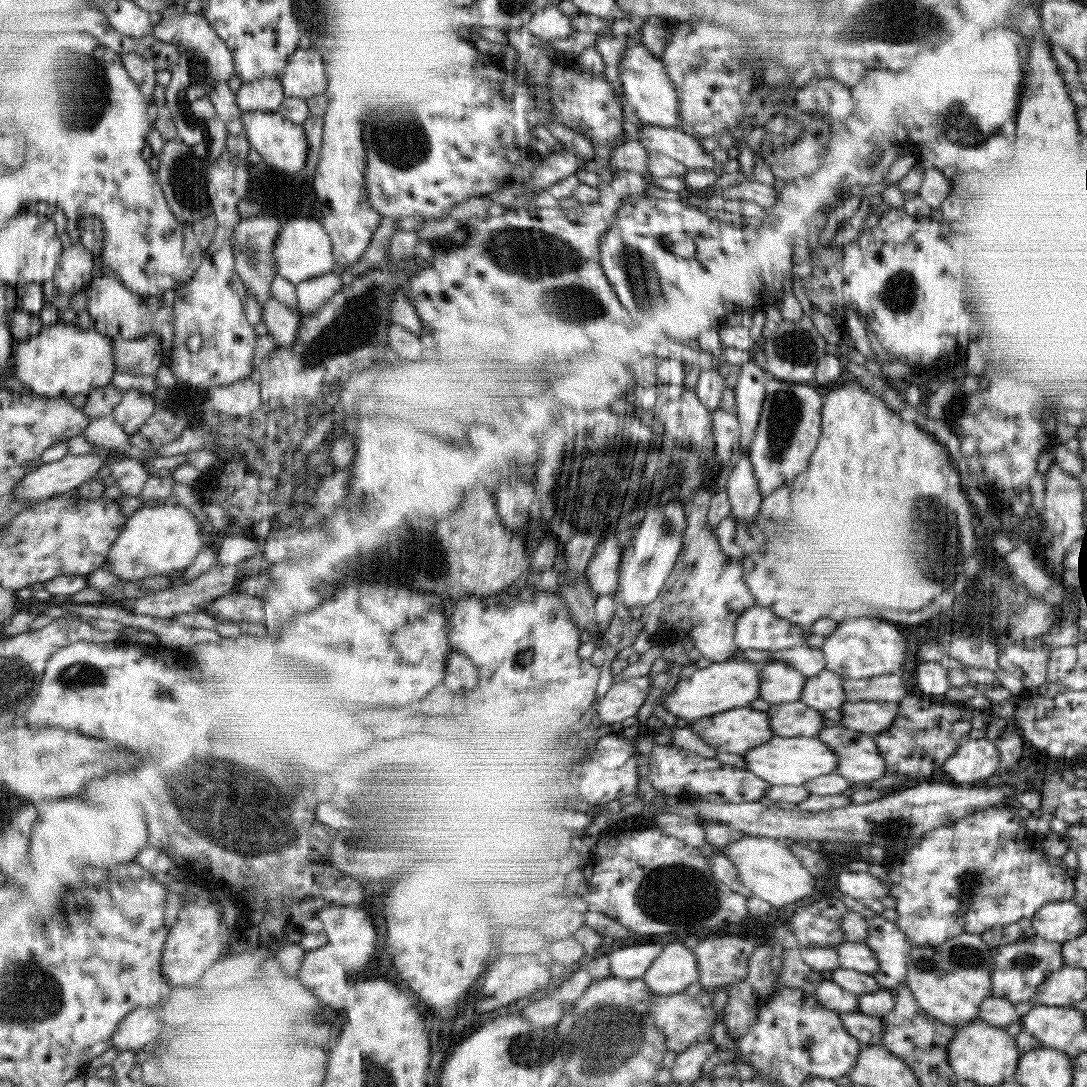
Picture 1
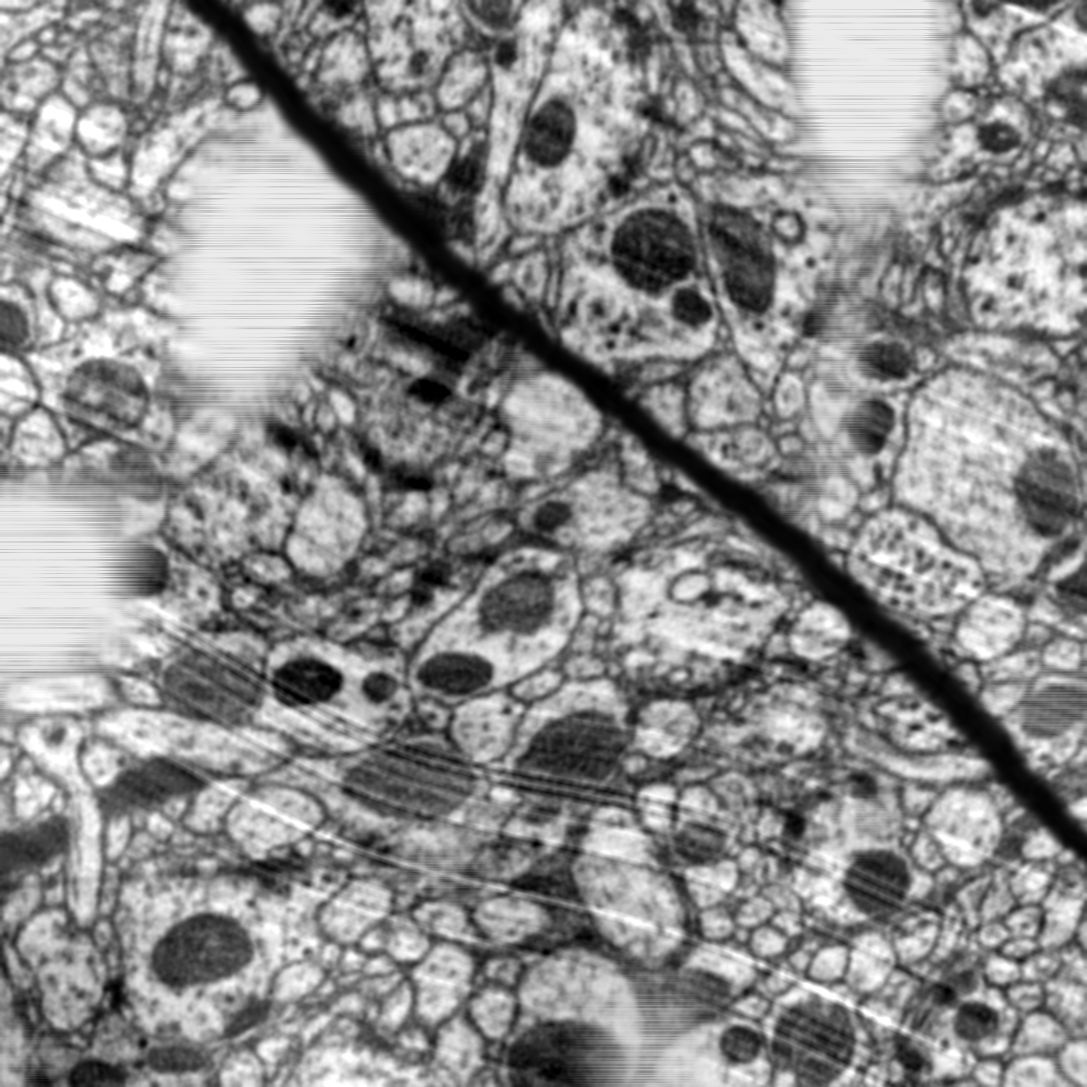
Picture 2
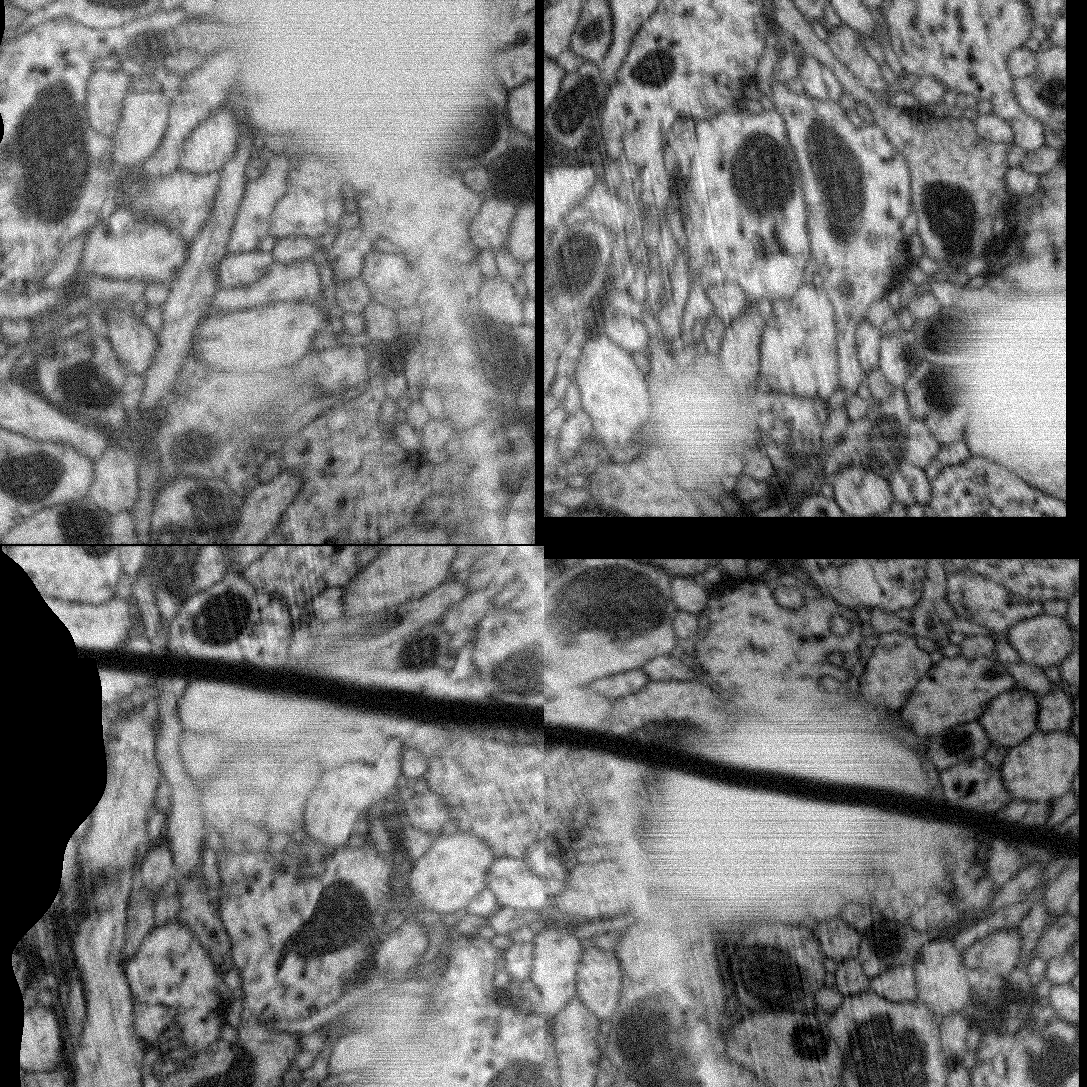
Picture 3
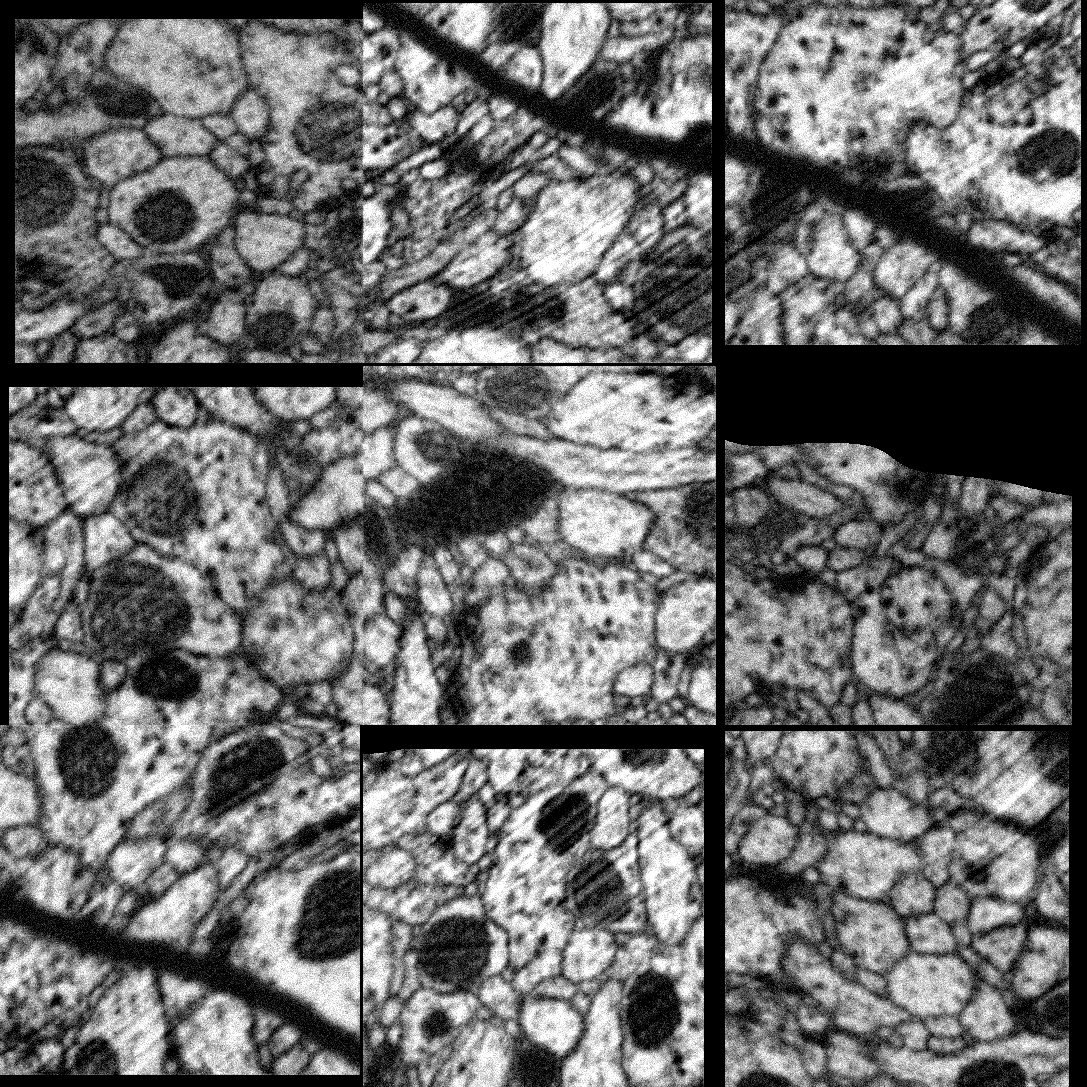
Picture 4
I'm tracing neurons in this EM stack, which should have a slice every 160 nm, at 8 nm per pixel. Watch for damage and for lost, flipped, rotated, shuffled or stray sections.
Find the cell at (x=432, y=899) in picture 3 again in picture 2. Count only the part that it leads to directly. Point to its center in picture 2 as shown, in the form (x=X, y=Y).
(x=365, y=904)

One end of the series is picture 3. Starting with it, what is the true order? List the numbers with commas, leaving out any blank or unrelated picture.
3, 2, 1, 4

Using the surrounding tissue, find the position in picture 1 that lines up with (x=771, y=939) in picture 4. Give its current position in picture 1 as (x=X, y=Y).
(x=649, y=768)

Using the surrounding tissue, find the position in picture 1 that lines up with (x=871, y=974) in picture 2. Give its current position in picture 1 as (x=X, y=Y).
(x=673, y=970)

